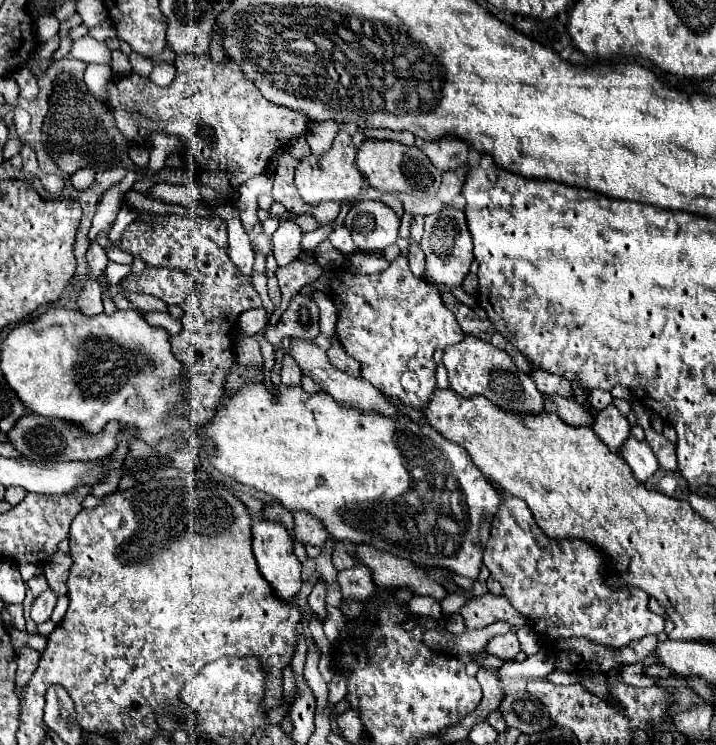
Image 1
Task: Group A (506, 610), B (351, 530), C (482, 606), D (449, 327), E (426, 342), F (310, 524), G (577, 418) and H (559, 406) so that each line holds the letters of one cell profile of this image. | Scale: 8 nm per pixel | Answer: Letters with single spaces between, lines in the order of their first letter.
A C
B
D E
F
G H

